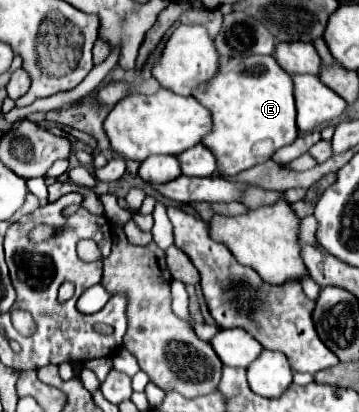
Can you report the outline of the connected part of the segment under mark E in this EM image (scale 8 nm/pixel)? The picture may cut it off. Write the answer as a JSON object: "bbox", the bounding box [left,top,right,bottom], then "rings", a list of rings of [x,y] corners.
{"bbox":[193,56,297,176],"rings":[[[273,56],[231,58],[221,62],[215,78],[197,86],[193,98],[211,110],[213,128],[201,142],[213,152],[221,174],[235,176],[255,164],[263,164],[279,148],[293,144],[297,138],[293,80]]]}

